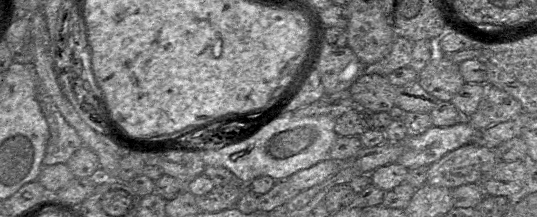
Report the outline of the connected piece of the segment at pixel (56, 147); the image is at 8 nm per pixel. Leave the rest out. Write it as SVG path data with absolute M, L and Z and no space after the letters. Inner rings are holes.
M37 84L37 101L49 127L49 139L42 160L42 166L54 164L66 164L69 158L83 146L83 141L76 130L65 120L50 96L39 90Z

